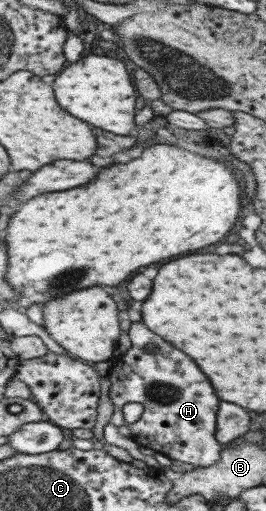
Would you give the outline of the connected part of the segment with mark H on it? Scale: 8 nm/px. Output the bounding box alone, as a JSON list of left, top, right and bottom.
[108,323,222,467]

